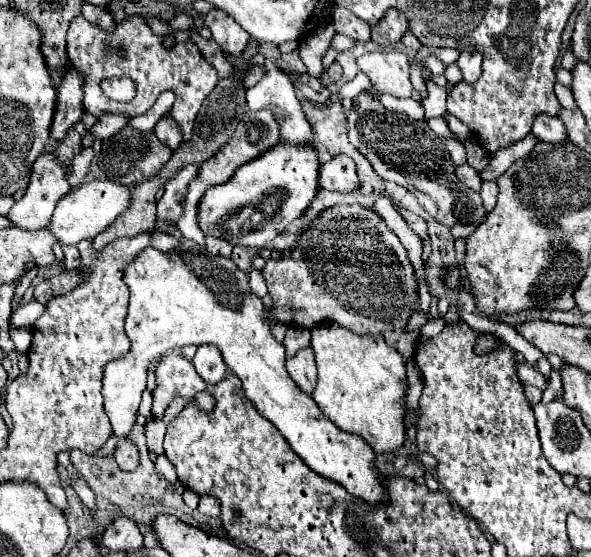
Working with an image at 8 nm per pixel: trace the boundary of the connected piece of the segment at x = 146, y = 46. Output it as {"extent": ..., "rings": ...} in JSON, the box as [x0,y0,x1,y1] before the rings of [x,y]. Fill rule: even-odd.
{"extent":[68,16,218,142],"rings":[[[76,16],[68,28],[68,56],[70,62],[80,70],[80,74],[86,76],[86,86],[84,86],[84,108],[90,112],[94,118],[102,118],[104,114],[120,114],[134,118],[138,114],[146,114],[160,92],[164,90],[174,90],[176,102],[170,110],[170,118],[180,126],[184,142],[192,140],[192,126],[196,120],[196,114],[204,102],[204,98],[214,90],[218,82],[218,72],[216,68],[202,56],[198,46],[194,42],[174,42],[172,48],[164,46],[164,36],[156,36],[148,22],[138,16],[124,18],[114,24],[114,32],[106,32],[100,26],[88,22],[82,16]],[[110,76],[128,76],[136,82],[138,94],[122,104],[114,102],[104,92],[100,90],[98,82],[102,78]]]}

